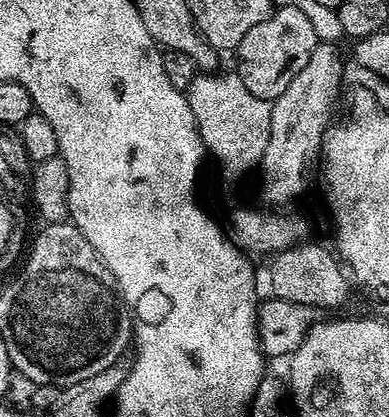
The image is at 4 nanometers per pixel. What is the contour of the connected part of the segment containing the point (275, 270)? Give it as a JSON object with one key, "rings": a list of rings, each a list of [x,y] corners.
{"rings":[[[300,242],[274,255],[269,270],[270,293],[290,303],[314,306],[317,310],[343,305],[349,296],[349,280],[338,257],[328,250],[319,244]]]}

